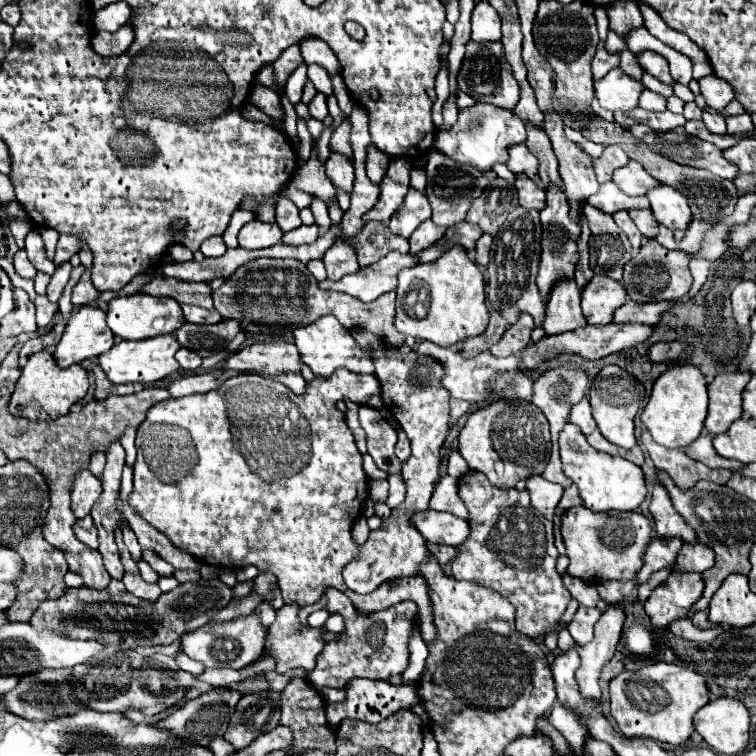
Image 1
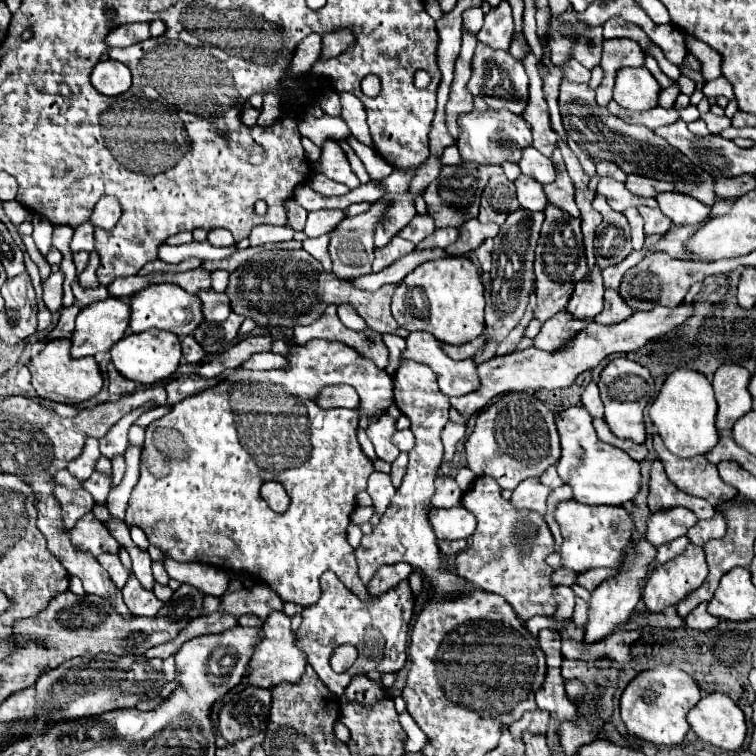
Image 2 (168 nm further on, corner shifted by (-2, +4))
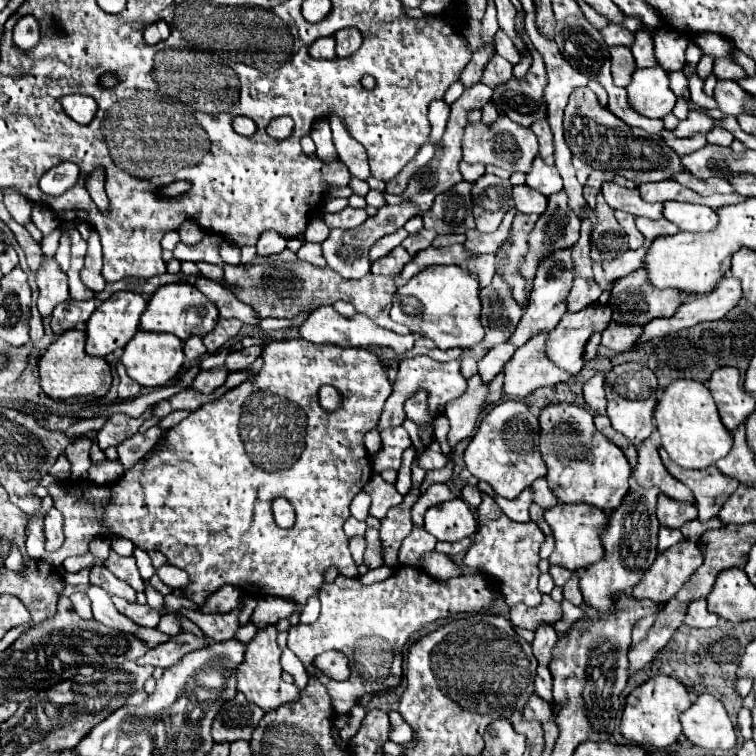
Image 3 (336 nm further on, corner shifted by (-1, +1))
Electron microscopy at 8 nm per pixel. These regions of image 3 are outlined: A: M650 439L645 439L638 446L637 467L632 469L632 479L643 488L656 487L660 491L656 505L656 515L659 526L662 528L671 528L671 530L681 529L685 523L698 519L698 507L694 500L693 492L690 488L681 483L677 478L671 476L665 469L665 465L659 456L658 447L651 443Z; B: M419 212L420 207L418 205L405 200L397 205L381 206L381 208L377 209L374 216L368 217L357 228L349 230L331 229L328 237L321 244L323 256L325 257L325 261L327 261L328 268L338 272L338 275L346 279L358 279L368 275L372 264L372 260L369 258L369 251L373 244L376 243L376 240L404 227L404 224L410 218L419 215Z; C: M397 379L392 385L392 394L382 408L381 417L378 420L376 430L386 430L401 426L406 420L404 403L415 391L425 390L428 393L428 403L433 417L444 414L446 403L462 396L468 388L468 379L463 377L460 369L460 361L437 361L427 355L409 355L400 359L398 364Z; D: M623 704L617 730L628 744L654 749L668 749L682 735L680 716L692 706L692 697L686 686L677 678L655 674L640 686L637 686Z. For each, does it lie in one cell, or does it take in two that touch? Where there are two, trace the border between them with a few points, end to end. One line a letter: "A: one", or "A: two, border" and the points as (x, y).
A: two, border (660, 495), (664, 494), (678, 502), (688, 502), (696, 505)
B: one
C: one
D: one

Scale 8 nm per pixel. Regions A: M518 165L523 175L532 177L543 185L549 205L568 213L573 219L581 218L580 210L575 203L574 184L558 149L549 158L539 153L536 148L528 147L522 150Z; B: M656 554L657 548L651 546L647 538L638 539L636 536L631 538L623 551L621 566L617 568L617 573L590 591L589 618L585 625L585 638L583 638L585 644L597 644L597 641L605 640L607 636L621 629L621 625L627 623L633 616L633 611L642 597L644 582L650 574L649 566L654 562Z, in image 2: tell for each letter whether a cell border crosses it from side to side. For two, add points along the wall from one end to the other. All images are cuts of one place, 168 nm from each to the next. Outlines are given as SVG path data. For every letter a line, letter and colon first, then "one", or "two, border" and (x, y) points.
A: two, border (551, 158), (556, 178), (543, 186)
B: one

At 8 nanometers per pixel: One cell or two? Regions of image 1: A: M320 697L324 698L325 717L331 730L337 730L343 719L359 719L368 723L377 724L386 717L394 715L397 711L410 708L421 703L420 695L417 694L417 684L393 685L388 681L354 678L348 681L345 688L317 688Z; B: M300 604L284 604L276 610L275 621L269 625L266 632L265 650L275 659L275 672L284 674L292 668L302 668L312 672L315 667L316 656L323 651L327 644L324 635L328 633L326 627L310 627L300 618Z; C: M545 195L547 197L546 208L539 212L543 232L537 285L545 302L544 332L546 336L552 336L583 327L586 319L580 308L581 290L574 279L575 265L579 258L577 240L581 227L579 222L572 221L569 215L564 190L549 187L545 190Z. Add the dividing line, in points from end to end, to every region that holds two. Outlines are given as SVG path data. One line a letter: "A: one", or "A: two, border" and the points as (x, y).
A: two, border (345, 687), (344, 700), (340, 702), (327, 702)
B: one
C: two, border (573, 278), (561, 277), (551, 287), (546, 302)

